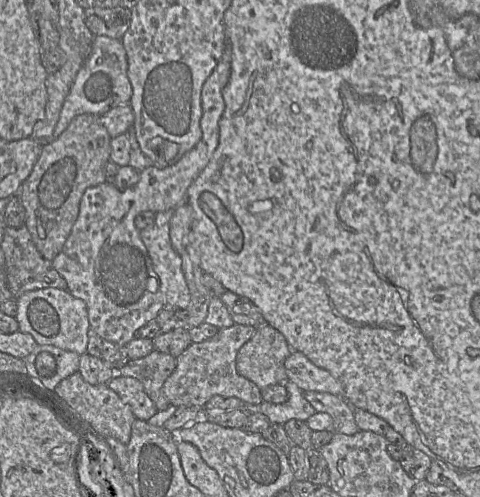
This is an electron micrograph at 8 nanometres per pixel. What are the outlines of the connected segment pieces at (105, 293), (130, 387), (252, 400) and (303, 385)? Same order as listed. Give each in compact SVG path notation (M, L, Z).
M226 41L218 64L202 87L201 140L176 163L164 168L155 165L145 168L140 172L139 181L126 190L119 190L114 184L108 183L88 188L81 199L79 216L73 229L61 252L52 261L54 268L65 279L68 291L76 298L85 301L90 328L104 340L126 346L135 338L135 332L139 328L155 321L158 313L166 307L160 279L152 266L140 231L135 226L135 218L144 211L154 213L173 211L180 203L186 202L189 186L207 166L219 143L219 121L225 108L222 92L229 82L231 61L232 46L230 41Z
M115 373L107 385L120 396L124 403L130 406L136 419L148 421L158 412L155 403L138 379Z
M234 323L231 327L219 329L214 337L206 341L200 343L192 342L184 352L176 357L175 370L163 385L163 392L170 405L176 407L200 407L203 409L208 400L216 395L238 398L249 404L260 404L263 401L260 388L252 381L241 376L236 369L237 353L251 339L255 331L256 328L252 326Z
M292 351L284 366L288 380L302 391L327 392L343 398L343 385L328 371L314 365L301 352Z

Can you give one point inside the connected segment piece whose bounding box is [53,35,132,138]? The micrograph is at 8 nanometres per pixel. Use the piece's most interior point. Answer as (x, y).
(102, 83)

